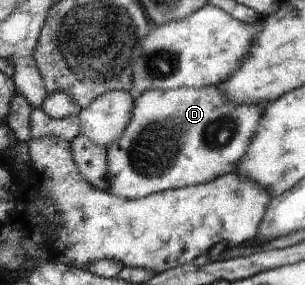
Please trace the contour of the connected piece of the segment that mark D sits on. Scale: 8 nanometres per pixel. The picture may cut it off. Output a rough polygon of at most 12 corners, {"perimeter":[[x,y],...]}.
{"perimeter":[[144,90],[107,147],[108,193],[236,172],[266,105]]}

